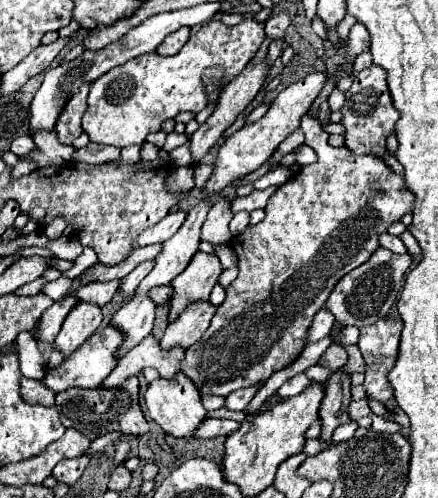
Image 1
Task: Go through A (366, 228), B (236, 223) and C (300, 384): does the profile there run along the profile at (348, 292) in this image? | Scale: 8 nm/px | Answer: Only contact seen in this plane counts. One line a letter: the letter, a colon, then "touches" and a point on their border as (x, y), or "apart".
A: touches (348, 273)
B: apart
C: apart

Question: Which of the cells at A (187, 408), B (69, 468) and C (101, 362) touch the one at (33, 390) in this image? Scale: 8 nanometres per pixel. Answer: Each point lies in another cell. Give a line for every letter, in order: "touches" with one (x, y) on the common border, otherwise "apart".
A: apart
B: apart
C: touches (47, 388)

